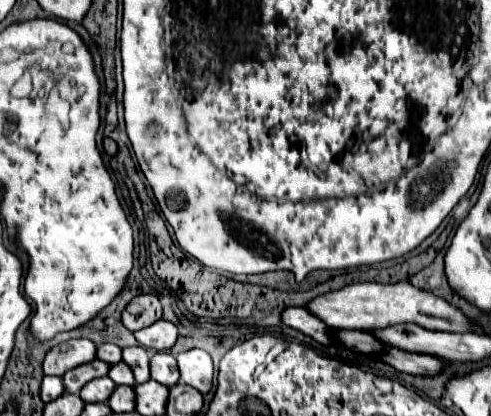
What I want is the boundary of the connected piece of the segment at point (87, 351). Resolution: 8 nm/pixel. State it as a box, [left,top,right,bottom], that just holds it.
[44,340,96,376]

